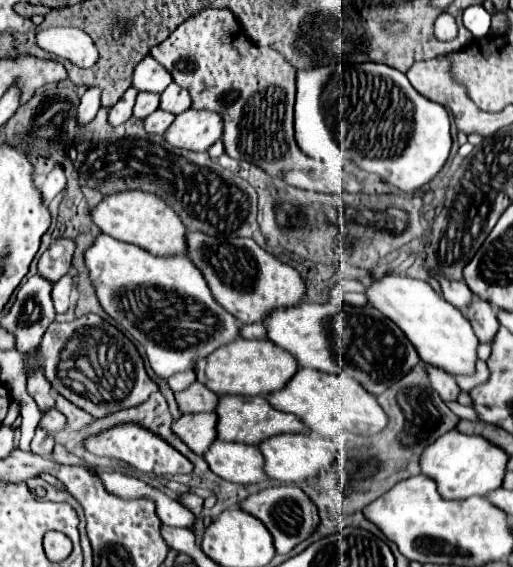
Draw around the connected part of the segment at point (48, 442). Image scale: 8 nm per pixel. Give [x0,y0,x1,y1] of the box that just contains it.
[30,427,54,457]

